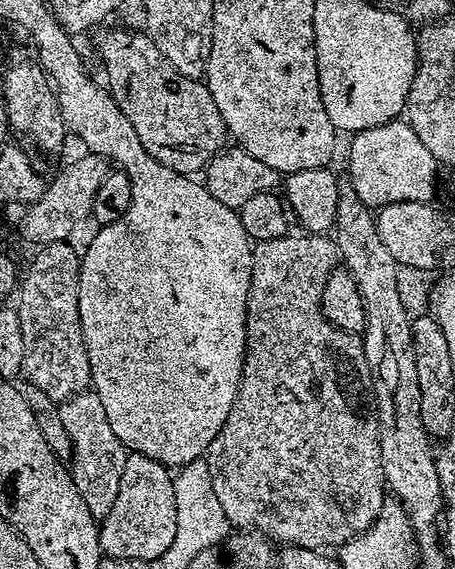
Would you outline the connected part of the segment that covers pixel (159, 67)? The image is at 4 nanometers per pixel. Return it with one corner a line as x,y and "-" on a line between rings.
121,28
112,30
102,41
102,61
106,64
105,88
128,123
132,123
132,131
136,131
140,143
144,143
144,151
148,151
158,163
186,176
203,172
211,158
223,152
228,145
226,124
220,115
220,107
216,107
216,99
212,99
208,87
199,78
180,75
180,71
176,71
176,67
160,55
160,47
156,47
145,32

